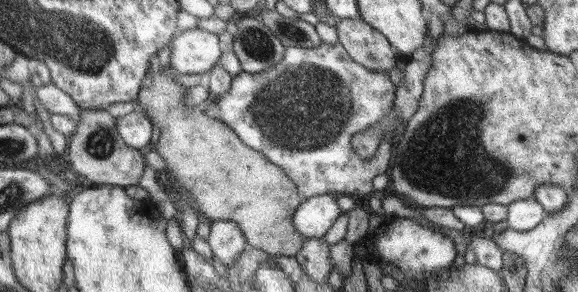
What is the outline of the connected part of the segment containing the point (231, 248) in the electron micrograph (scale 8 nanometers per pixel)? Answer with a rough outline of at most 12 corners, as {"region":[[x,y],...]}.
{"region":[[229,220],[212,222],[209,242],[215,257],[233,265],[248,244]]}

